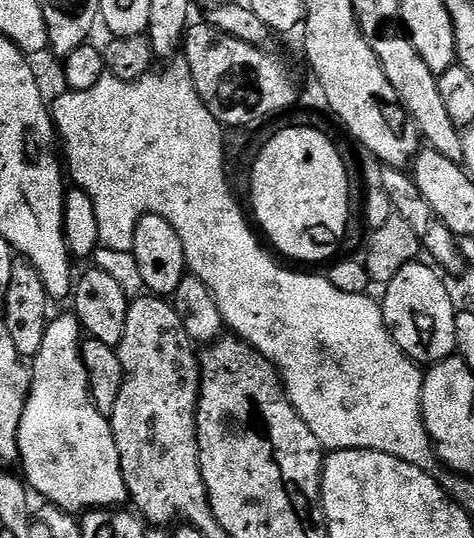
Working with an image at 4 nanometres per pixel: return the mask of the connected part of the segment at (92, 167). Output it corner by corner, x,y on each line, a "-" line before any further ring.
184,58
174,59
172,62
166,63
165,68
161,73
158,71
156,74
150,74
139,78
138,80
132,80
131,82
123,82
119,78
105,74
99,78
99,82
95,83
95,86
92,86
89,90
65,90
65,93
58,98
57,101
52,101
51,111
53,114
53,122
57,126
57,134
60,140
60,143
63,145
63,156
67,161
67,176
70,181
73,180
80,191
85,192
91,198
91,202
95,206
95,222
97,223
97,242
102,249
106,248
109,252
125,252
125,254
132,253
133,243
135,242
135,226
139,226
139,222
143,219
144,216
162,216
167,218
167,222
171,222
171,226
175,226
175,234
179,234
179,238
183,242
183,250
185,251
185,263
187,265
188,271
194,276
198,276
199,279
205,283
211,290
211,294
215,294
215,302
219,302
219,310
223,314
225,319
225,327
230,333
234,336
238,336
241,340
246,340
252,348
256,348
259,354
263,354
273,363
274,368
277,369
281,374
281,382
285,385
285,391
289,393
289,400
295,406
295,410
303,418
303,422
307,422
307,426
311,430
311,434
315,434
315,438
319,438
321,447
326,450
332,450
335,452
342,452
348,448
358,448
359,450
375,450
376,452
382,452
383,454
391,454
395,458
399,458
403,462
411,462
411,466
419,466
426,470
433,470
438,467
439,461
437,459
437,449
433,446
433,440
427,434
427,426
423,422
423,406
421,405
421,399
423,398
423,382
425,377
423,375
422,369
418,366
417,363
411,357
408,356
406,352
399,347
396,342
393,341
392,336
389,335
389,328
385,324
385,319
381,313
380,303
375,299
372,300
372,295
366,294
360,296
359,294
343,294
343,290
335,290
335,286
331,286
331,282
324,275
321,276
308,276
305,272
292,272
289,268
280,268
267,253
261,249
262,241
259,239
258,233
252,232
249,229
249,224
245,221
245,216
241,213
241,208
237,205
237,200
233,197
233,192
229,189
229,176
225,173
225,136
226,133
223,131
223,125
218,122
217,119
211,114
211,110
207,110
207,106
203,102
203,98
197,92
196,86
194,86
192,78
193,74
189,69
189,63

